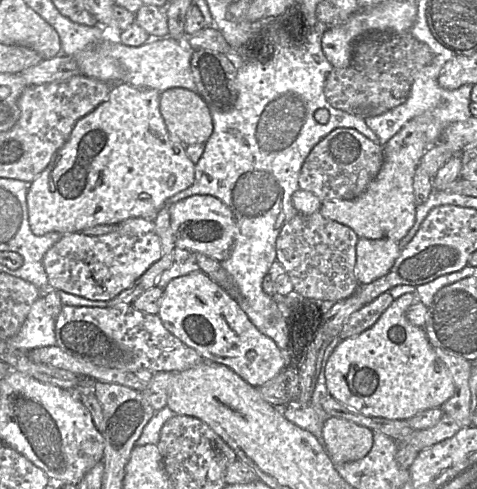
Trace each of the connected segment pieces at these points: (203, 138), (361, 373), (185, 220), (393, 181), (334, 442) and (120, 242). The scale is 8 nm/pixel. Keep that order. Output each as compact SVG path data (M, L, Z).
M167 89L160 95L160 110L170 135L185 146L206 143L213 132L211 112L196 92Z
M415 293L402 295L393 301L372 327L358 336L340 341L325 368L329 395L365 416L391 420L408 420L424 410L440 408L454 395L452 376L436 354L427 333L407 319L408 308L417 300Z
M193 195L171 205L169 211L176 247L204 254L219 262L230 256L235 239L235 221L221 200L209 195Z
M415 117L408 121L384 146L383 164L367 189L353 200L329 200L322 202L320 213L323 217L351 228L359 238L371 240L389 239L396 243L402 240L413 227L416 218L416 203L413 178L425 151L429 148L426 138L427 118Z
M338 417L325 420L322 438L333 463L361 460L368 455L374 443L371 429Z
M130 218L117 226L116 231L101 236L88 236L82 233L64 234L43 258L50 288L89 300L110 301L130 288L154 263L161 259L161 241L156 233L154 221Z

